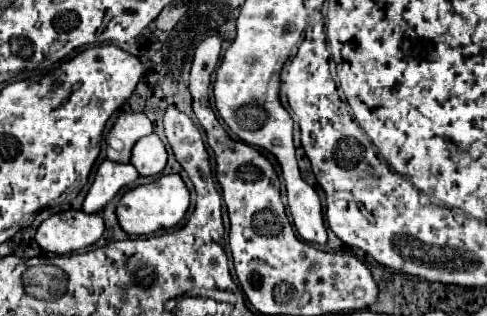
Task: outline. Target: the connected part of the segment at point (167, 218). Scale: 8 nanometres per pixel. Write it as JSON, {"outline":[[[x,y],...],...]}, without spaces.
{"outline":[[[162,175],[160,179],[126,191],[116,207],[118,223],[128,235],[152,235],[176,227],[190,207],[190,193],[180,175]]]}

